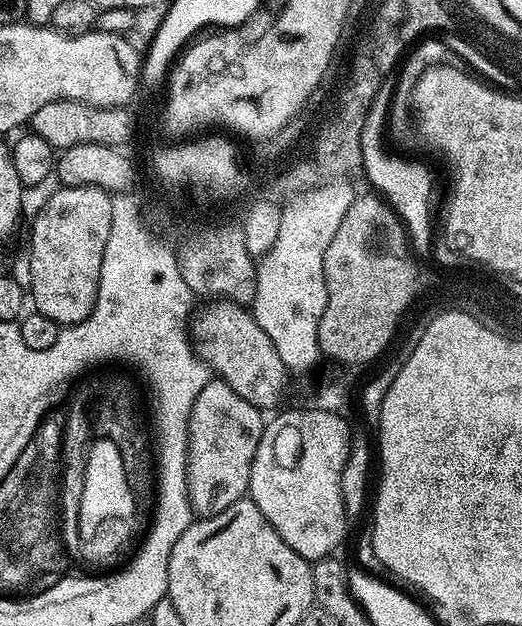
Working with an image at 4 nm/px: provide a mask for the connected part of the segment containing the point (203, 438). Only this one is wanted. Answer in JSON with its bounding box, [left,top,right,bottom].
[187,377,264,515]

